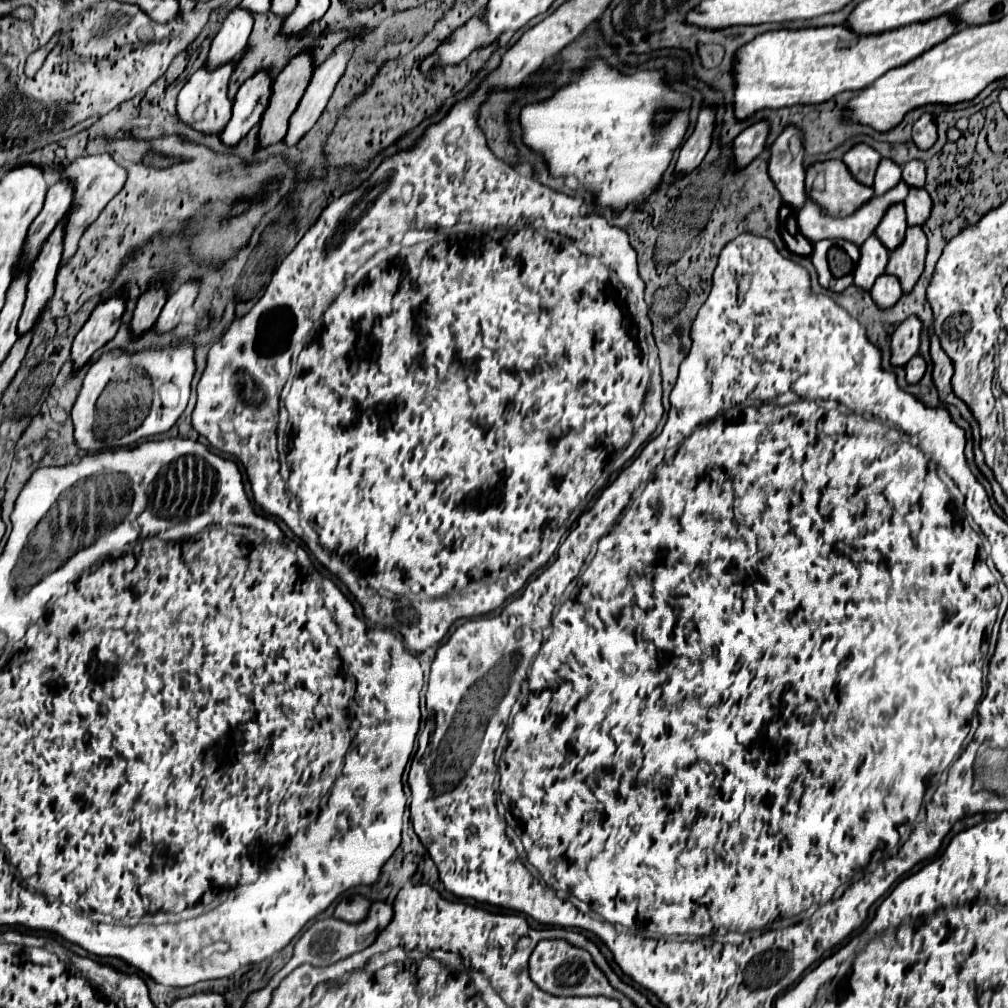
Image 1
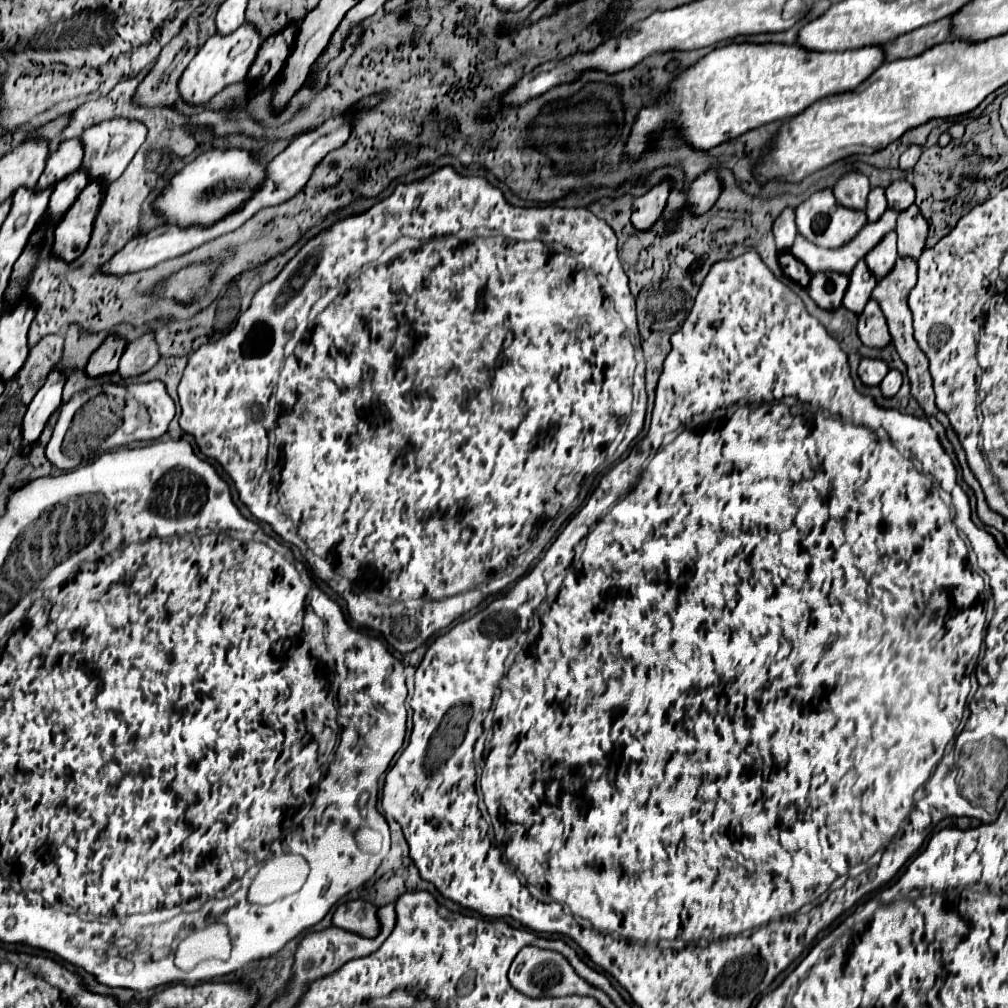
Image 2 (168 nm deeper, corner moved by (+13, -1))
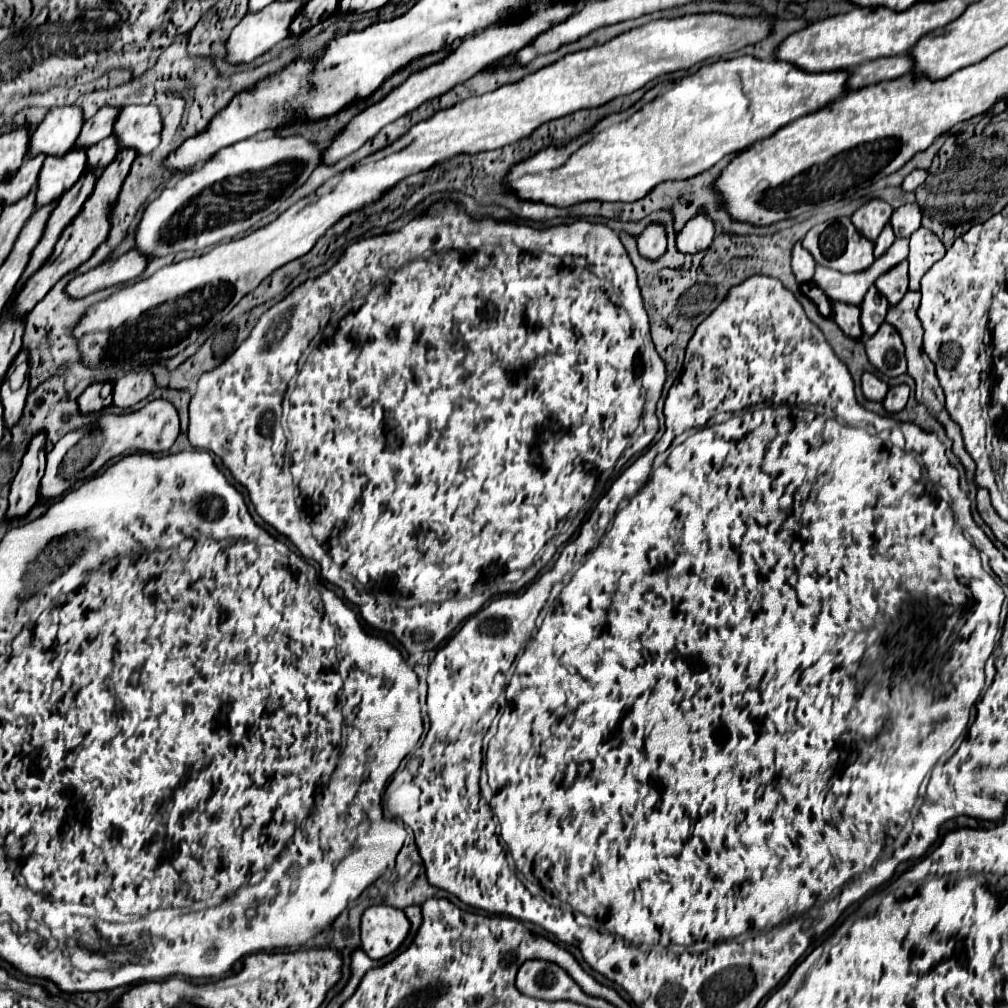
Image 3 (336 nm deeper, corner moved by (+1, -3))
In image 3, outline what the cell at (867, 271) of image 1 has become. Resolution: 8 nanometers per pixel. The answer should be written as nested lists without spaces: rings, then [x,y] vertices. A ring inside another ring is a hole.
[[[875,285],[869,287],[869,291],[861,301],[861,325],[865,335],[873,335],[879,329],[879,325],[885,321],[887,309],[889,309],[889,303],[877,291],[877,287]]]

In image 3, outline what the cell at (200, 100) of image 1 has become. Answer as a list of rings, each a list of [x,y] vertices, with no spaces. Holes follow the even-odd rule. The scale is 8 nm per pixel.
[[[273,1],[271,5],[267,5],[265,9],[257,11],[257,13],[247,13],[237,27],[233,27],[229,39],[225,41],[225,61],[229,65],[241,65],[241,63],[251,63],[255,61],[259,55],[265,55],[271,47],[275,47],[279,41],[283,41],[289,33],[289,23],[293,21],[293,17],[297,15],[297,11],[301,9],[301,3],[281,3],[281,1]]]

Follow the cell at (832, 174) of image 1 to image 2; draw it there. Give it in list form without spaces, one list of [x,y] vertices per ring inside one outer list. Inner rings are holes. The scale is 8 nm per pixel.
[[[831,189],[813,193],[805,203],[797,207],[795,217],[797,217],[797,231],[811,243],[817,243],[817,247],[825,247],[825,249],[833,249],[849,243],[849,239],[853,239],[853,235],[857,235],[857,231],[861,231],[861,227],[865,227],[867,223],[863,211],[853,211],[837,205]]]

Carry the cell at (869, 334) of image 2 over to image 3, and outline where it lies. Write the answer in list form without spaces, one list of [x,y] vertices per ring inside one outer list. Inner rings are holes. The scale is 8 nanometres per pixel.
[[[883,323],[879,331],[873,337],[869,337],[865,349],[873,367],[877,367],[887,377],[895,377],[907,371],[905,347],[899,331],[893,325]]]

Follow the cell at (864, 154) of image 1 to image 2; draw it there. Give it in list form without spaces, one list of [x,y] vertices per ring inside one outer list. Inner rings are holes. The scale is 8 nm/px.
[[[849,173],[841,177],[833,189],[837,203],[841,203],[841,207],[849,207],[855,211],[865,211],[865,199],[869,191],[871,191],[869,179],[861,173]]]

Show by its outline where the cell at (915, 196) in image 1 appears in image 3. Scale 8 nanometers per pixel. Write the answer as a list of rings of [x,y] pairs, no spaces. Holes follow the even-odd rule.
[[[919,227],[917,233],[911,235],[911,249],[909,249],[909,289],[919,289],[921,277],[945,255],[945,245],[941,239],[925,229]]]

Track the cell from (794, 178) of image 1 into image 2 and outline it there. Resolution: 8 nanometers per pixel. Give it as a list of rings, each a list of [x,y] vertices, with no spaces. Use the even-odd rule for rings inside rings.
[[[785,209],[775,225],[773,225],[773,233],[775,233],[775,243],[777,243],[777,253],[785,253],[791,251],[793,247],[793,239],[797,237],[797,227],[795,227],[795,215],[791,209]]]

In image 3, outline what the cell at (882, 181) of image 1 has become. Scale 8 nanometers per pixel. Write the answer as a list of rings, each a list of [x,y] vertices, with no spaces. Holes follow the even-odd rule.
[[[887,223],[887,225],[883,227],[883,231],[881,231],[881,235],[879,235],[877,241],[875,241],[875,257],[879,257],[881,253],[885,253],[885,249],[893,243],[893,237],[895,237],[895,233],[893,233],[893,229],[891,229],[891,223]]]

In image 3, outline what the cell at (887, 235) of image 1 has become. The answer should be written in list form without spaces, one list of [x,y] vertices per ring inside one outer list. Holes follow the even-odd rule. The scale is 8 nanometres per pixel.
[[[901,261],[899,265],[891,267],[889,271],[885,271],[883,275],[877,277],[875,281],[877,289],[887,297],[889,305],[895,305],[897,301],[901,301],[901,297],[905,295],[907,287],[909,287],[909,277],[907,277],[907,261]]]

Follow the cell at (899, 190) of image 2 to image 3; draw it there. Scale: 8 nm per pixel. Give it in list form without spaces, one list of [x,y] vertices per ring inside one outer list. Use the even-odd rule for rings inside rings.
[[[917,203],[901,205],[899,209],[893,211],[891,225],[893,225],[895,235],[909,237],[913,231],[917,231],[921,227],[921,207]]]

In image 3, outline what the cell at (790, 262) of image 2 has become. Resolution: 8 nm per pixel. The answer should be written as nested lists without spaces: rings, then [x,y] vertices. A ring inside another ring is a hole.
[[[809,281],[809,283],[803,283],[801,285],[801,291],[815,303],[815,305],[819,305],[817,309],[819,309],[819,313],[821,315],[831,315],[831,309],[829,309],[829,305],[831,305],[831,299],[823,293],[823,289],[819,287],[819,285],[815,285],[813,281]]]

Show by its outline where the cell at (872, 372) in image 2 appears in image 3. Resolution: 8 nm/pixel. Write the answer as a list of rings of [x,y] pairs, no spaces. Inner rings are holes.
[[[865,373],[863,379],[861,379],[861,387],[863,387],[863,393],[867,399],[873,399],[873,401],[881,401],[887,391],[889,391],[889,385],[885,381],[881,381],[877,375],[873,373]]]

